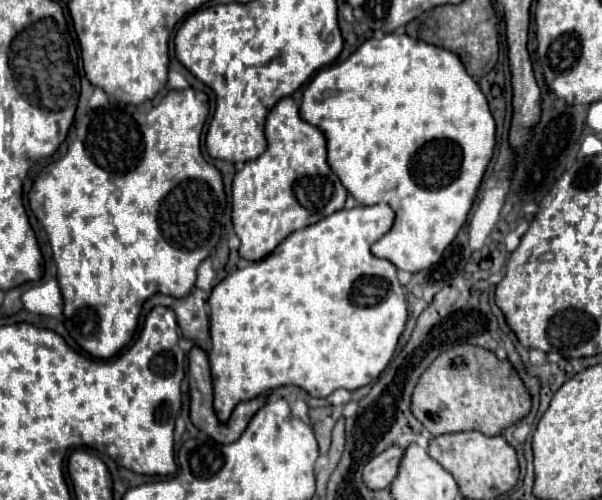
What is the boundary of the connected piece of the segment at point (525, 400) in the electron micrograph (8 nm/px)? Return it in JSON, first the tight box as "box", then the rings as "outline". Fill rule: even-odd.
{"box":[413,345,531,435],"outline":[[[455,345],[443,351],[419,377],[413,395],[413,415],[431,435],[481,431],[501,435],[503,429],[521,421],[531,409],[531,397],[509,361],[497,361],[491,351],[473,345]]]}

